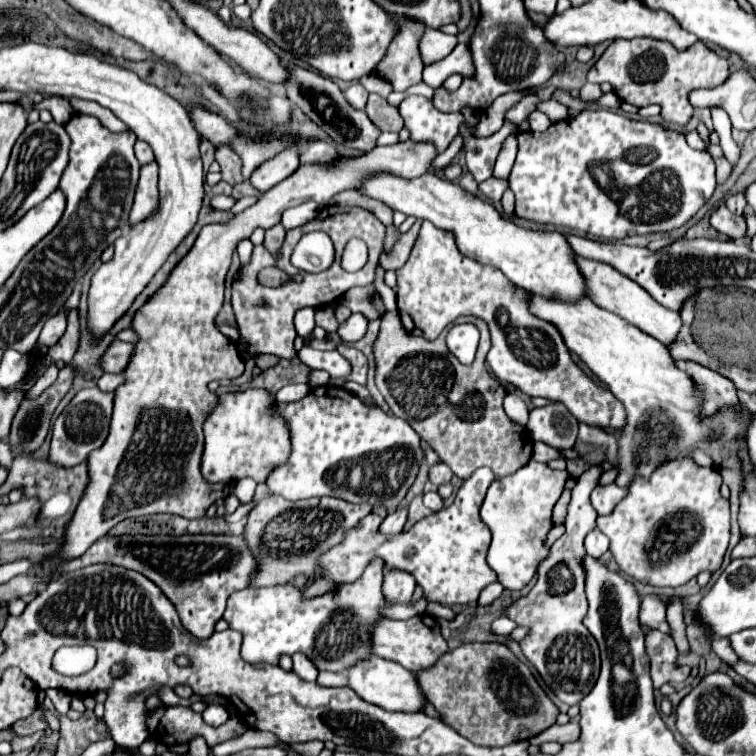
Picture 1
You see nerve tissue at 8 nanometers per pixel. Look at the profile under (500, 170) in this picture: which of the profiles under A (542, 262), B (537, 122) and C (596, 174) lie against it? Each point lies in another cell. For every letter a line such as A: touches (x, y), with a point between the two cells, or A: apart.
A: apart
B: apart
C: touches (515, 156)

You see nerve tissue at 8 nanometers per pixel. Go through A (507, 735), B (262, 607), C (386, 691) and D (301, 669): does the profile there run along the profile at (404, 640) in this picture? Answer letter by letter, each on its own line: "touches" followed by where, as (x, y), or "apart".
A: touches (435, 664)
B: touches (371, 636)
C: touches (397, 663)
D: apart

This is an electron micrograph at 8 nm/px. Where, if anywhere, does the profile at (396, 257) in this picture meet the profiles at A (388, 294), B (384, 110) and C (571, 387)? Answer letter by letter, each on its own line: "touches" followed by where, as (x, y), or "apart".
A: touches (382, 266)
B: apart
C: touches (412, 247)

